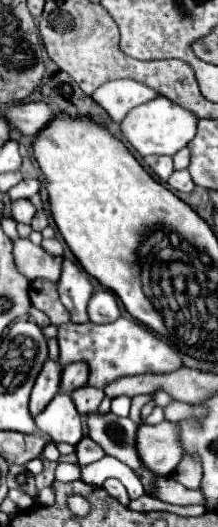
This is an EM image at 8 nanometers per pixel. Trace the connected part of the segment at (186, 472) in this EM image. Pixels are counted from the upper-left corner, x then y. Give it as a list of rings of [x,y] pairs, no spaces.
[[[184,458],[178,468],[172,474],[182,486],[190,490],[200,490],[202,488],[202,466],[198,464],[196,458]]]

